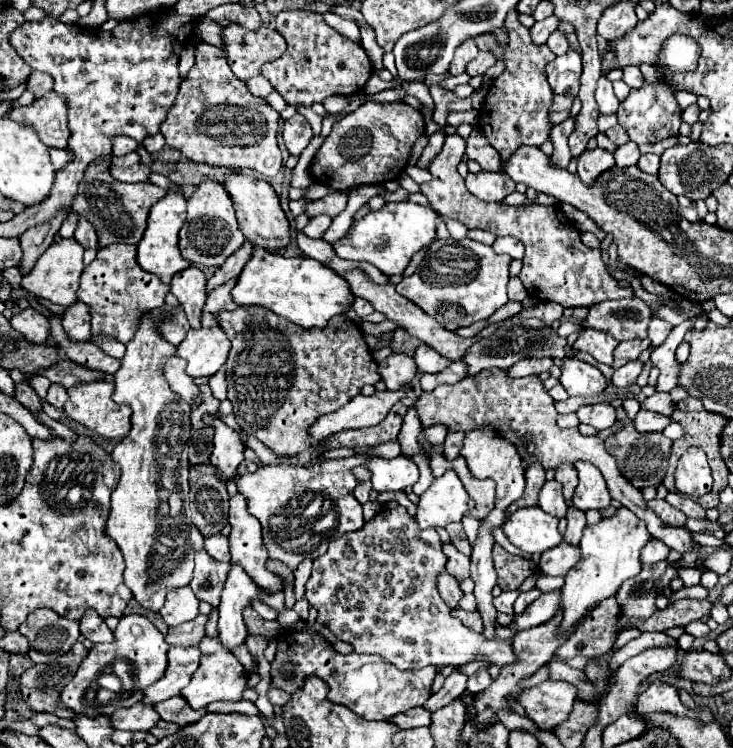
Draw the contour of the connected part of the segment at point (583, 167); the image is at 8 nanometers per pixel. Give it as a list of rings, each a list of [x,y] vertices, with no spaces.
[[[585,149],[581,153],[581,157],[577,159],[577,173],[579,177],[583,179],[583,183],[593,183],[595,177],[605,171],[605,169],[611,169],[615,165],[615,159],[613,159],[613,153],[605,151],[605,149]]]

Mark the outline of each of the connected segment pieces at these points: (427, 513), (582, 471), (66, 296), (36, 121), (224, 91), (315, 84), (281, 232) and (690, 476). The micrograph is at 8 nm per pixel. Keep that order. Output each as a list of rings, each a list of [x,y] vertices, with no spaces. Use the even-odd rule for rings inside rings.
[[[455,471],[433,479],[431,487],[421,495],[417,505],[417,523],[421,529],[445,527],[453,521],[461,521],[465,513],[473,509],[473,501],[463,489],[463,483]]]
[[[575,463],[575,469],[579,473],[579,485],[575,489],[575,495],[571,503],[579,511],[589,511],[589,509],[607,509],[611,505],[611,495],[605,487],[603,475],[597,471],[595,465],[591,463]]]
[[[71,237],[71,239],[61,239],[61,241],[55,241],[35,263],[35,267],[31,269],[31,273],[27,277],[23,277],[21,285],[37,295],[37,297],[43,297],[51,303],[57,303],[57,305],[63,305],[63,307],[69,307],[71,303],[77,301],[77,287],[79,287],[79,277],[83,273],[83,247]]]
[[[51,91],[49,95],[35,99],[27,107],[17,105],[7,115],[17,123],[33,127],[47,147],[65,149],[69,139],[67,105],[65,99],[61,99],[57,93]]]
[[[199,43],[195,65],[183,79],[179,95],[161,125],[161,133],[169,147],[179,149],[191,161],[249,167],[275,177],[281,169],[281,151],[277,145],[279,119],[281,115],[265,99],[251,95],[247,83],[233,75],[223,49]]]
[[[305,9],[281,11],[277,15],[277,31],[285,37],[287,51],[269,65],[263,65],[263,77],[267,77],[293,107],[311,107],[331,95],[357,95],[373,75],[371,61],[361,43],[337,33],[319,13]]]
[[[231,175],[225,179],[225,189],[231,195],[235,207],[237,207],[237,221],[239,221],[239,229],[243,231],[243,235],[255,243],[255,247],[267,249],[267,251],[277,251],[283,249],[291,243],[291,231],[289,231],[289,221],[285,211],[281,209],[279,197],[273,191],[273,187],[267,181],[261,179],[251,179],[251,177],[243,177],[243,175]]]
[[[689,447],[675,469],[675,487],[687,495],[703,495],[711,491],[713,479],[707,465],[705,451],[701,447]]]

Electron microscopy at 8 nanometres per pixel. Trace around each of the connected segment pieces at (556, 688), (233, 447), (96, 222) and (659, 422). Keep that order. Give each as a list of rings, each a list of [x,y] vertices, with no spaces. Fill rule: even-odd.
[[[547,679],[537,687],[521,691],[519,703],[525,707],[527,717],[533,719],[539,729],[551,731],[567,719],[575,697],[575,687],[571,687],[571,683],[555,683],[553,679]]]
[[[203,415],[203,421],[215,431],[211,465],[215,465],[221,473],[221,479],[227,481],[231,475],[235,475],[239,463],[243,461],[243,445],[237,433],[229,429],[217,415]]]
[[[91,165],[85,169],[83,183],[79,183],[79,193],[71,209],[85,217],[97,231],[99,245],[107,247],[113,243],[133,243],[137,245],[147,227],[147,215],[155,201],[159,201],[165,191],[151,183],[121,183],[109,175],[107,165]]]
[[[639,409],[637,417],[635,417],[635,429],[639,433],[649,433],[649,431],[663,431],[669,425],[669,417],[649,411],[649,409]]]

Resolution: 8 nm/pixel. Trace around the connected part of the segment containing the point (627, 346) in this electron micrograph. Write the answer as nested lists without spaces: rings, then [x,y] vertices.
[[[633,339],[633,341],[621,341],[615,349],[615,361],[613,361],[613,369],[619,369],[621,365],[635,361],[645,349],[651,347],[649,339]]]

